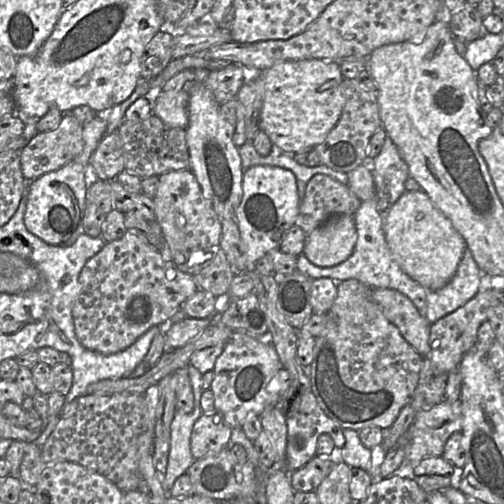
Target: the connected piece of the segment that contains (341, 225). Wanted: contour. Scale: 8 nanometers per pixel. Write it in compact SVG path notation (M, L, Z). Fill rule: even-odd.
M337 215L307 237L303 253L319 267L336 266L351 256L357 238L354 215Z

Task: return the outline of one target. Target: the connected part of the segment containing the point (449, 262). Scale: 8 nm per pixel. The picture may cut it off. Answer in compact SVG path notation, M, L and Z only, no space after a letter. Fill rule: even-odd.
M422 190L405 191L384 215L383 229L393 259L409 277L429 290L440 289L450 282L467 249L451 221Z

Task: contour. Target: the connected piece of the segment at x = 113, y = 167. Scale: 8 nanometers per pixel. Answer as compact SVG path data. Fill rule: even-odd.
M117 132L105 134L90 158L98 179L110 181L125 169L122 140Z

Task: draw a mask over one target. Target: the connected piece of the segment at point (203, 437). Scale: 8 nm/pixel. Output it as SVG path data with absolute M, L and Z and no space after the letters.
M216 409L203 413L196 420L191 434L191 452L194 459L216 454L230 446L232 429L222 413Z

